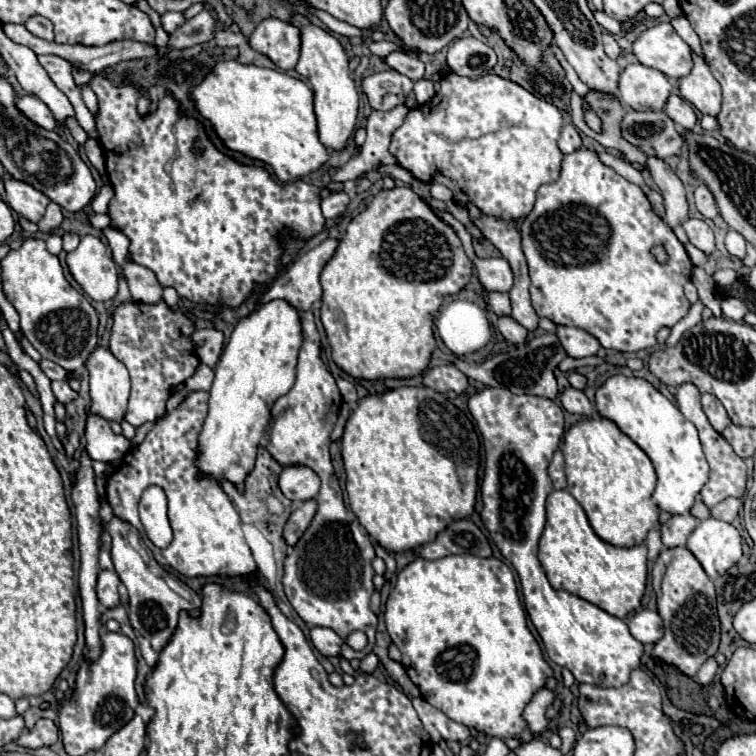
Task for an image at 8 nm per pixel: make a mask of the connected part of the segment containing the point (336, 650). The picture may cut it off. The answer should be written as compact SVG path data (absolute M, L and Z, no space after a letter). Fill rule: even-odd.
M314 626L310 630L310 640L314 644L314 648L322 654L322 656L338 656L340 654L340 646L342 646L342 638L330 630L330 628L320 628Z

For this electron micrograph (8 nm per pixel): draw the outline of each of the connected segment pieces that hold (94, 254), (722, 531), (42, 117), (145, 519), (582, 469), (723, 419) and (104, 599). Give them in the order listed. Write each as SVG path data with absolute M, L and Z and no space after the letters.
M82 236L80 246L68 254L66 264L74 280L92 300L106 302L116 296L118 266L100 238Z
M716 518L702 520L690 534L686 548L696 556L710 578L722 576L742 558L742 538L738 530Z
M26 94L26 96L18 98L16 106L18 106L18 110L22 110L32 122L36 122L38 126L42 126L42 128L46 128L46 130L54 130L54 128L56 128L56 120L54 120L54 116L50 114L50 108L48 108L40 98L36 98L36 96L32 96L32 94Z
M148 486L140 500L140 520L146 536L154 546L166 548L172 542L172 526L168 520L168 502L160 486Z
M582 418L564 434L566 490L584 508L592 530L608 544L636 546L658 524L660 510L652 504L656 472L646 452L608 418Z
M702 394L702 408L704 408L704 412L706 412L706 416L716 432L722 432L730 424L730 416L716 396Z
M100 570L98 574L98 600L106 606L106 608L114 608L120 604L120 594L118 594L118 586L120 586L120 578L114 570Z

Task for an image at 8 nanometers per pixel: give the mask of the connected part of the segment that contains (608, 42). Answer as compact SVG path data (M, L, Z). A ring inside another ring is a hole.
M604 34L604 50L606 50L606 54L612 58L612 60L616 60L618 58L618 54L620 54L620 46L618 46L618 42L614 40L614 36L612 34Z

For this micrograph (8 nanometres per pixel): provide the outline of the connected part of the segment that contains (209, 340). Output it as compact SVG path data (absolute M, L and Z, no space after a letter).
M216 328L196 330L194 342L198 342L200 362L204 362L210 368L216 368L216 364L222 356L222 348L224 348L224 332L220 332Z

